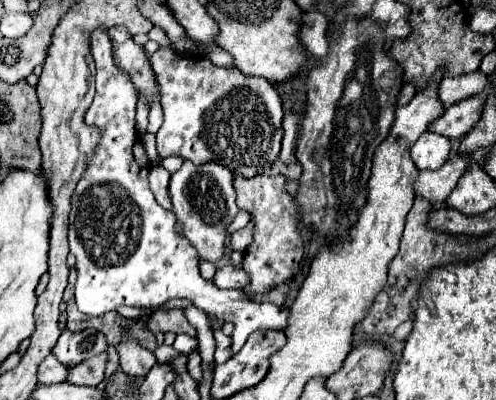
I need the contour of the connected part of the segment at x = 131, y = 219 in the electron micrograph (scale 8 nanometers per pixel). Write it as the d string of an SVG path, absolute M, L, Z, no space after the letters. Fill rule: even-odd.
M95 30L91 34L91 52L97 62L97 92L93 104L85 114L85 124L93 124L103 130L101 144L91 158L87 170L83 172L71 204L69 216L69 250L77 256L77 284L75 284L75 302L77 308L87 316L103 316L109 310L115 310L119 304L137 306L137 308L157 308L173 298L189 298L199 310L207 314L215 314L225 322L233 322L234 330L231 335L231 352L237 354L247 340L247 336L255 330L279 328L285 330L287 326L287 308L279 308L269 302L255 302L243 290L221 290L213 284L205 282L199 274L199 258L195 248L175 232L175 214L161 208L149 188L147 182L147 154L141 146L139 134L135 130L135 106L137 106L137 92L131 84L129 76L123 74L113 64L111 54L111 40L107 32Z

